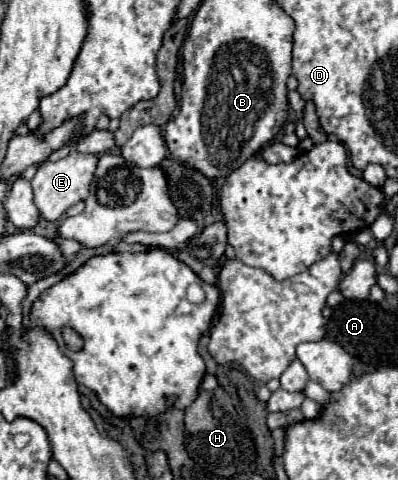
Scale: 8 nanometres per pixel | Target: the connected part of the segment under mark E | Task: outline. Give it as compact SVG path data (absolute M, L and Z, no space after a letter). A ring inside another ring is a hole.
M70 152L66 158L58 162L42 162L38 172L32 178L32 190L34 190L34 204L40 212L40 218L48 222L56 222L66 214L70 206L76 202L84 200L88 196L88 184L92 182L94 170L96 170L96 160L98 156L94 154L80 154L80 152Z

